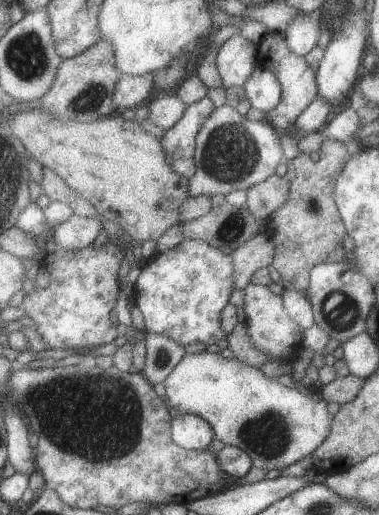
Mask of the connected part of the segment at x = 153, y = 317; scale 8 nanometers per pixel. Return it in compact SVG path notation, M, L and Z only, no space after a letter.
M189 238L183 239L165 252L156 252L152 257L153 260L149 260L141 268L132 286L135 307L143 316L143 331L165 334L181 345L193 344L193 342L217 344L219 340L226 338L227 334L221 328L220 318L221 310L228 303L231 292L235 289L231 258L203 240L189 240Z

